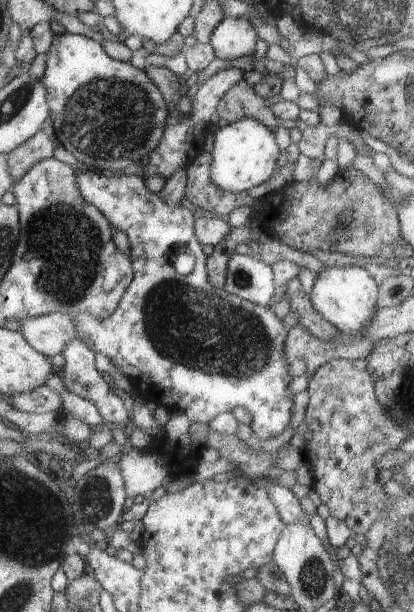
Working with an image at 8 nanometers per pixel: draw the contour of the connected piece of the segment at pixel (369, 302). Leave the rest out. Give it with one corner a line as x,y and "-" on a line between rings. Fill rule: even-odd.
346,265
342,267
325,266
316,274
314,286
309,292
314,310
322,316
324,320
331,322
340,333
355,334
369,323
375,315
375,310
379,299
379,284
374,279
370,267
361,265

